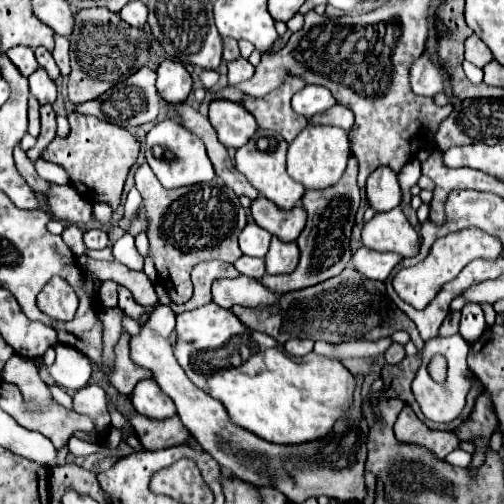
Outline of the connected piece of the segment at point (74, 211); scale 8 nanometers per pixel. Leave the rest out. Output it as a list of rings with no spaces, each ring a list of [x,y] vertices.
[[[52,183],[44,195],[52,217],[74,225],[86,225],[92,221],[92,203],[82,199],[74,187]]]

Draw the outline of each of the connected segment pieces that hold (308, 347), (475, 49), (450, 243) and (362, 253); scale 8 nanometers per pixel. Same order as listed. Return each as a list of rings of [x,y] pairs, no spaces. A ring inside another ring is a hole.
[[[290,339],[290,341],[284,345],[286,353],[296,355],[296,357],[308,355],[308,353],[312,351],[312,347],[314,347],[314,341],[310,341],[310,339]]]
[[[468,37],[466,39],[466,61],[474,63],[476,67],[484,67],[486,63],[492,61],[492,53],[490,49],[486,49],[486,45],[480,41],[480,37]]]
[[[462,229],[458,233],[448,233],[446,237],[440,237],[432,245],[430,255],[426,257],[426,261],[418,263],[414,267],[408,267],[408,269],[398,271],[398,275],[392,281],[394,291],[406,303],[410,303],[412,307],[424,309],[436,297],[436,293],[442,289],[442,285],[446,281],[452,281],[464,269],[466,263],[470,263],[474,257],[494,259],[494,257],[498,257],[500,249],[502,249],[502,245],[500,245],[500,241],[496,237],[492,237],[492,235],[484,233],[484,231],[478,231],[478,229]]]
[[[360,247],[354,255],[352,255],[352,265],[358,273],[362,273],[368,279],[378,279],[384,281],[390,271],[394,269],[394,265],[398,265],[402,259],[396,253],[378,253],[366,247]]]

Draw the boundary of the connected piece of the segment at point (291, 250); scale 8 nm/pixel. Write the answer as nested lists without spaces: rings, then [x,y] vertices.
[[[272,237],[270,251],[266,253],[266,273],[280,275],[280,273],[292,273],[298,265],[298,245],[296,243],[284,243],[278,237]]]

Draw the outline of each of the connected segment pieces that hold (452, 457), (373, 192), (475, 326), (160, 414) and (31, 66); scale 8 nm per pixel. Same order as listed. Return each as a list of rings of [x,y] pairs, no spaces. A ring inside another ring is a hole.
[[[456,449],[456,451],[452,451],[452,453],[446,455],[446,461],[450,465],[454,465],[454,467],[468,467],[470,461],[472,461],[472,455],[466,453],[466,451],[462,451],[462,449]]]
[[[388,167],[376,169],[366,183],[366,197],[368,205],[380,213],[380,211],[390,211],[400,205],[402,201],[402,191],[398,185],[396,173],[390,173]]]
[[[468,303],[462,309],[462,321],[460,321],[460,335],[468,341],[474,343],[484,331],[484,313],[480,305]]]
[[[152,379],[140,381],[134,387],[130,399],[134,409],[148,419],[170,419],[172,415],[176,415],[174,401],[166,393],[162,393],[158,383],[154,383]]]
[[[12,47],[10,51],[6,51],[6,55],[8,55],[10,61],[20,69],[20,73],[22,73],[24,77],[30,77],[30,75],[38,69],[34,51],[32,51],[30,47]]]

